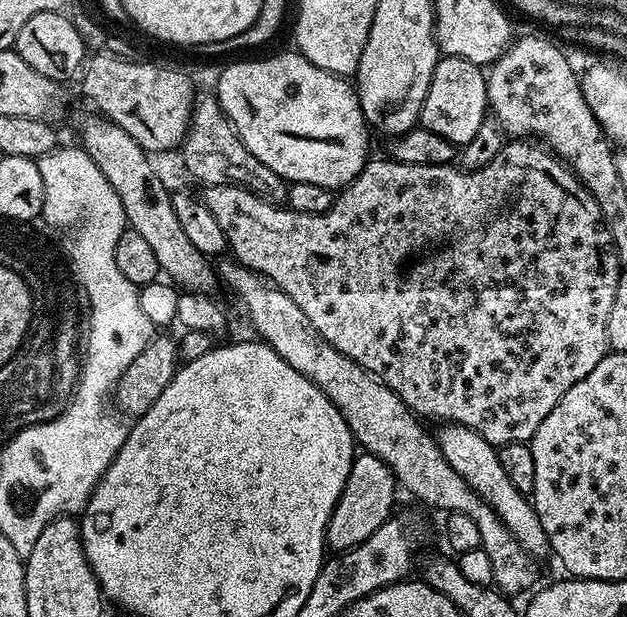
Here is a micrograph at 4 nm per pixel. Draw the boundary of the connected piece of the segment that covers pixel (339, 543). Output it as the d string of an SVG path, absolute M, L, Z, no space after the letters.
M358 453L347 476L347 484L331 512L327 535L328 549L344 552L363 544L363 540L367 540L367 536L371 536L375 528L389 521L394 513L393 501L396 500L397 493L399 494L399 487L391 468L374 454Z

